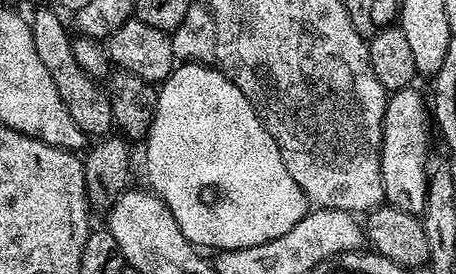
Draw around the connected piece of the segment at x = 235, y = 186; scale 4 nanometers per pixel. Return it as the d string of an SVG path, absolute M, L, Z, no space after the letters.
M185 62L164 79L156 96L156 111L146 145L147 185L170 208L174 220L178 220L178 228L182 228L182 236L197 248L209 246L212 252L219 252L266 244L290 232L309 212L308 197L294 176L286 172L274 136L270 136L250 100L215 65Z

